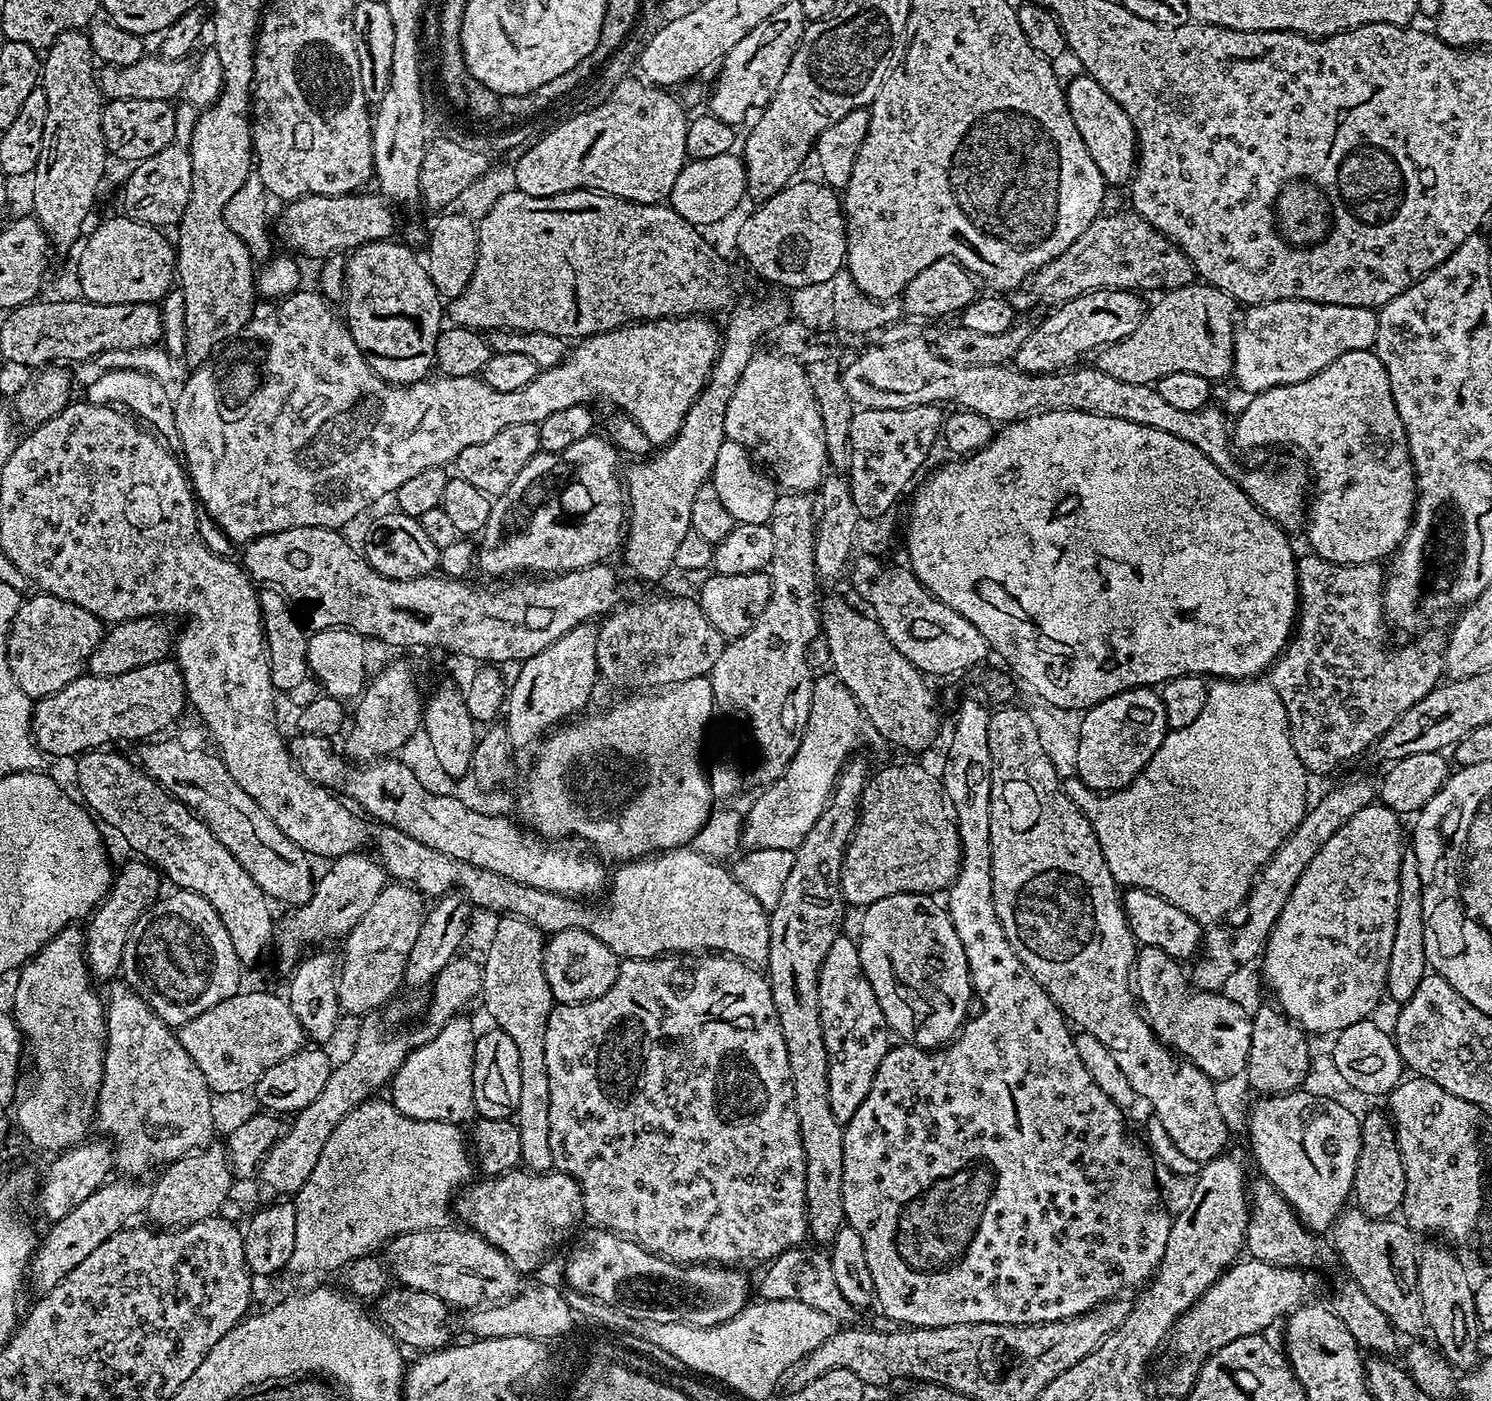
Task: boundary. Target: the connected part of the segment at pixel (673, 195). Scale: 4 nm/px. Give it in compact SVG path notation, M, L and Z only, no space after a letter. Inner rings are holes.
M735 153L720 154L715 158L687 161L667 194L669 207L683 220L703 227L720 221L745 197L747 176L744 164Z

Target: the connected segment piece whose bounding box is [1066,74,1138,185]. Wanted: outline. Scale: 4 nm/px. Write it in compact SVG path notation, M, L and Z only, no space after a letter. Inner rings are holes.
M1076 75L1080 76L1066 84L1070 118L1074 118L1074 126L1078 126L1078 134L1082 134L1082 142L1086 142L1090 158L1098 162L1098 170L1102 170L1105 181L1112 185L1120 184L1125 179L1125 183L1133 175L1138 155L1136 132L1132 129L1130 118L1124 113L1122 106L1118 106L1118 102L1114 102L1114 98L1110 98L1110 94L1106 94L1106 90L1102 90L1102 86L1094 82L1092 76Z

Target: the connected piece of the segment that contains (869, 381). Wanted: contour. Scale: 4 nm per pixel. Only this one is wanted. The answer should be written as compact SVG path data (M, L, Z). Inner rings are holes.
M917 334L906 338L902 342L890 342L889 344L873 344L865 347L861 356L853 358L849 364L842 368L846 394L850 394L853 405L857 409L873 408L874 410L898 410L909 408L919 404L936 404L940 400L949 400L952 406L976 412L993 422L1015 422L1021 418L1027 418L1041 410L1049 408L1074 408L1079 412L1092 412L1096 416L1113 416L1114 418L1126 418L1126 422L1138 422L1142 426L1154 426L1154 430L1166 430L1166 434L1174 434L1202 450L1214 466L1218 466L1230 477L1235 477L1236 460L1232 457L1233 445L1230 443L1230 428L1224 425L1224 416L1213 406L1205 406L1198 410L1178 410L1170 406L1160 397L1152 384L1135 384L1134 382L1122 382L1118 378L1110 378L1102 369L1089 366L1069 366L1055 372L1023 372L1015 366L1007 363L990 365L958 365L947 361L939 355L931 343L928 344Z

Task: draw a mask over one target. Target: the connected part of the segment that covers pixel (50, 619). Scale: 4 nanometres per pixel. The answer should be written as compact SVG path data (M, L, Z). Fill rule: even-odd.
M35 595L21 603L8 630L8 665L18 686L34 702L78 679L102 635L102 621L90 610L57 596Z

